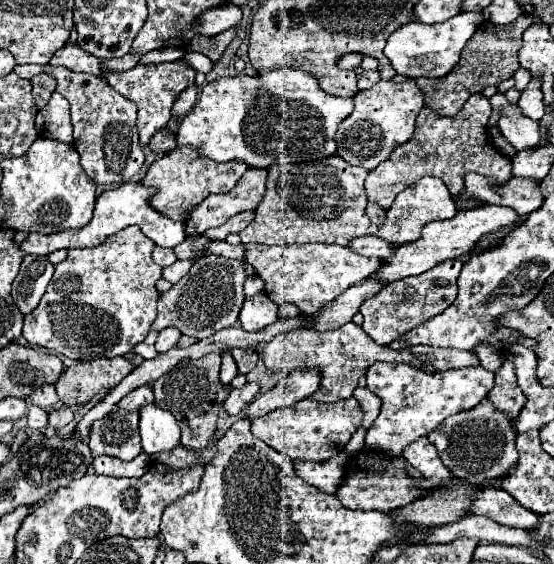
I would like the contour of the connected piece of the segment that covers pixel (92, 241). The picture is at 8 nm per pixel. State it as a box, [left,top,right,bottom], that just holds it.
[20,184,186,256]

